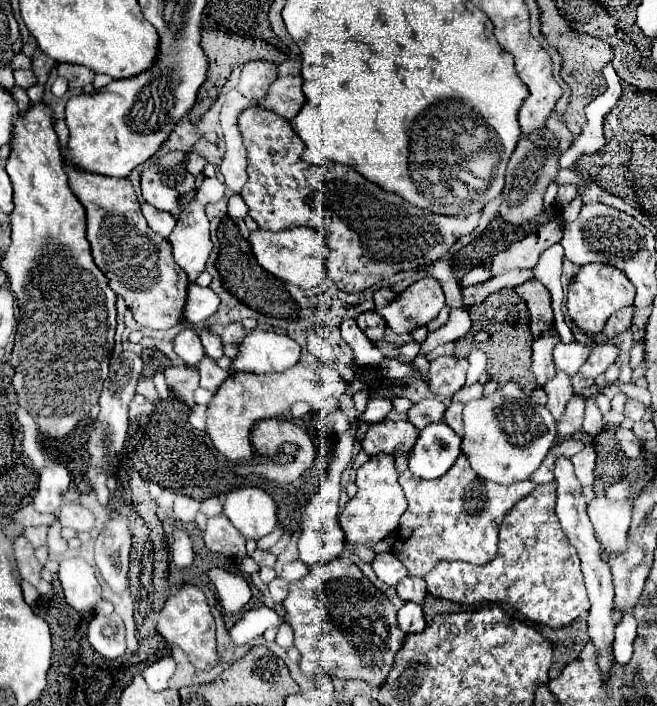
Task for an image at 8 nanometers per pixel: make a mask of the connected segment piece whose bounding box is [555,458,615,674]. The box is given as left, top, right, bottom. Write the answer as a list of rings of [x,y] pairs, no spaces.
[[[559,458],[555,462],[555,484],[557,484],[557,518],[561,522],[561,528],[567,536],[567,540],[575,546],[579,560],[581,560],[581,570],[587,586],[587,594],[591,600],[591,610],[589,610],[589,638],[599,650],[599,666],[603,674],[609,674],[611,668],[611,644],[613,644],[613,582],[611,582],[611,568],[609,568],[609,556],[605,556],[601,544],[595,540],[595,532],[591,528],[591,520],[587,516],[587,504],[585,496],[581,492],[581,484],[573,472],[573,464],[569,458]]]

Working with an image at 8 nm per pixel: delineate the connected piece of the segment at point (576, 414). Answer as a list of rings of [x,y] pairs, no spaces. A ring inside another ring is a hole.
[[[573,396],[567,402],[567,410],[563,414],[563,420],[559,420],[559,424],[557,424],[559,436],[571,436],[581,430],[583,416],[585,416],[585,404],[587,404],[585,396]]]

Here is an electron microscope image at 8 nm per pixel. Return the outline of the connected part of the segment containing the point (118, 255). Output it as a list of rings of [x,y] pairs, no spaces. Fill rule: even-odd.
[[[67,164],[63,168],[69,176],[69,188],[87,210],[87,240],[91,242],[95,264],[109,278],[109,286],[117,296],[123,296],[139,324],[155,330],[177,326],[183,320],[189,280],[179,264],[175,264],[171,244],[149,230],[131,182],[127,178],[99,176]]]

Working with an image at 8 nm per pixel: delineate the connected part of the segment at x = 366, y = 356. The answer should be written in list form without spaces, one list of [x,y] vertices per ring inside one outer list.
[[[345,318],[339,326],[341,330],[341,338],[349,344],[349,348],[353,350],[353,360],[357,366],[377,366],[385,354],[381,352],[381,348],[377,344],[373,344],[357,326],[357,322],[353,318]]]

